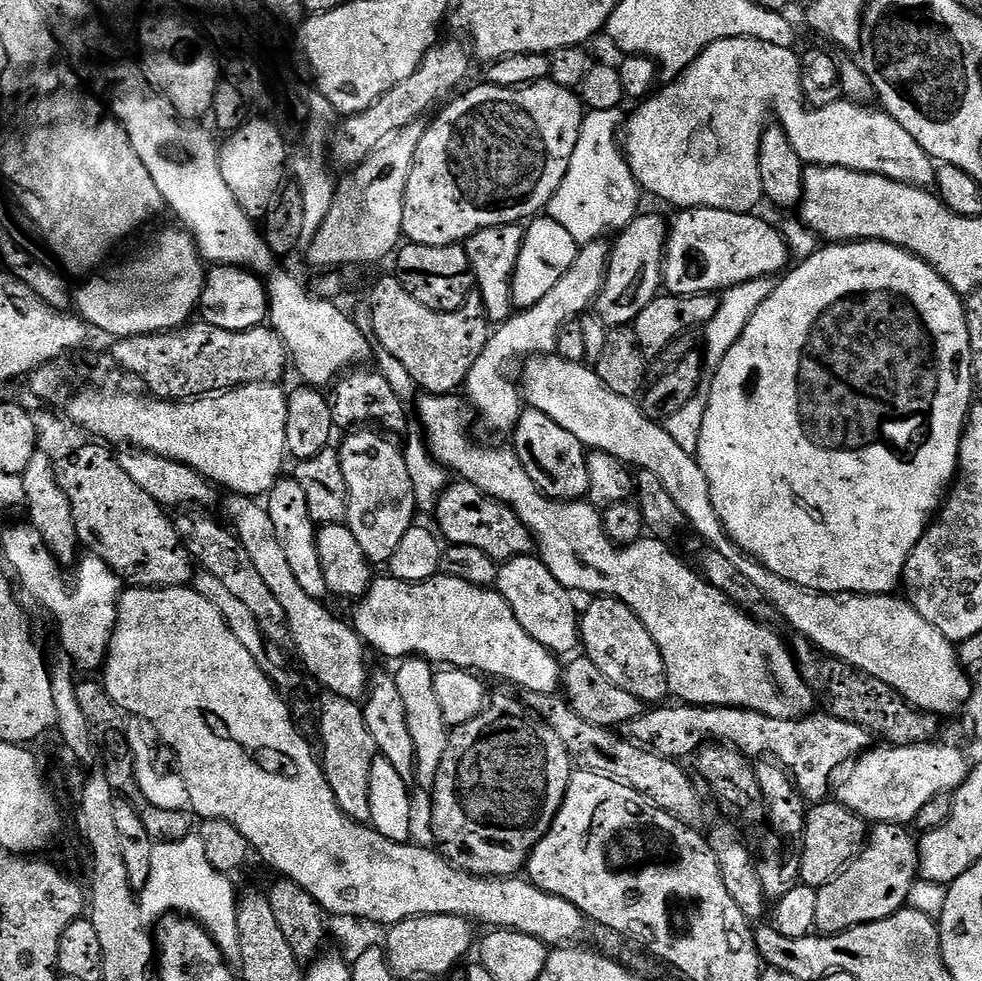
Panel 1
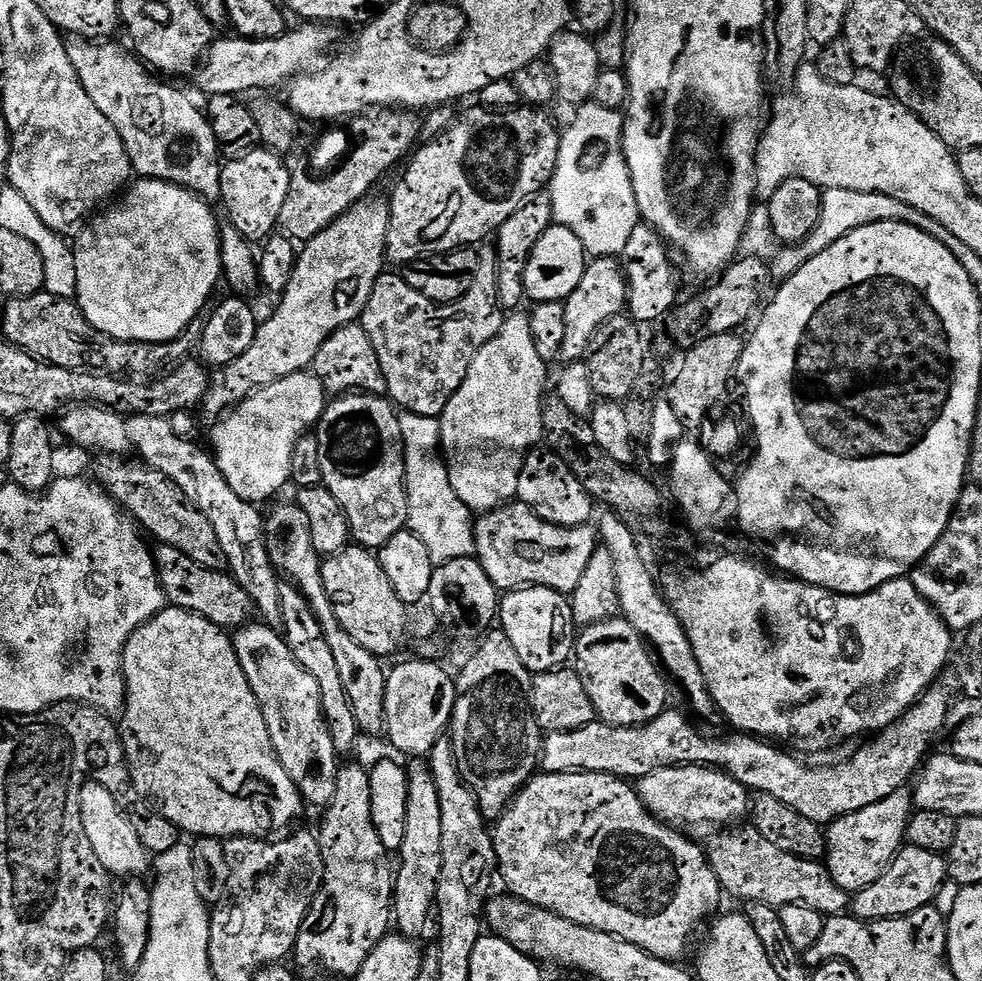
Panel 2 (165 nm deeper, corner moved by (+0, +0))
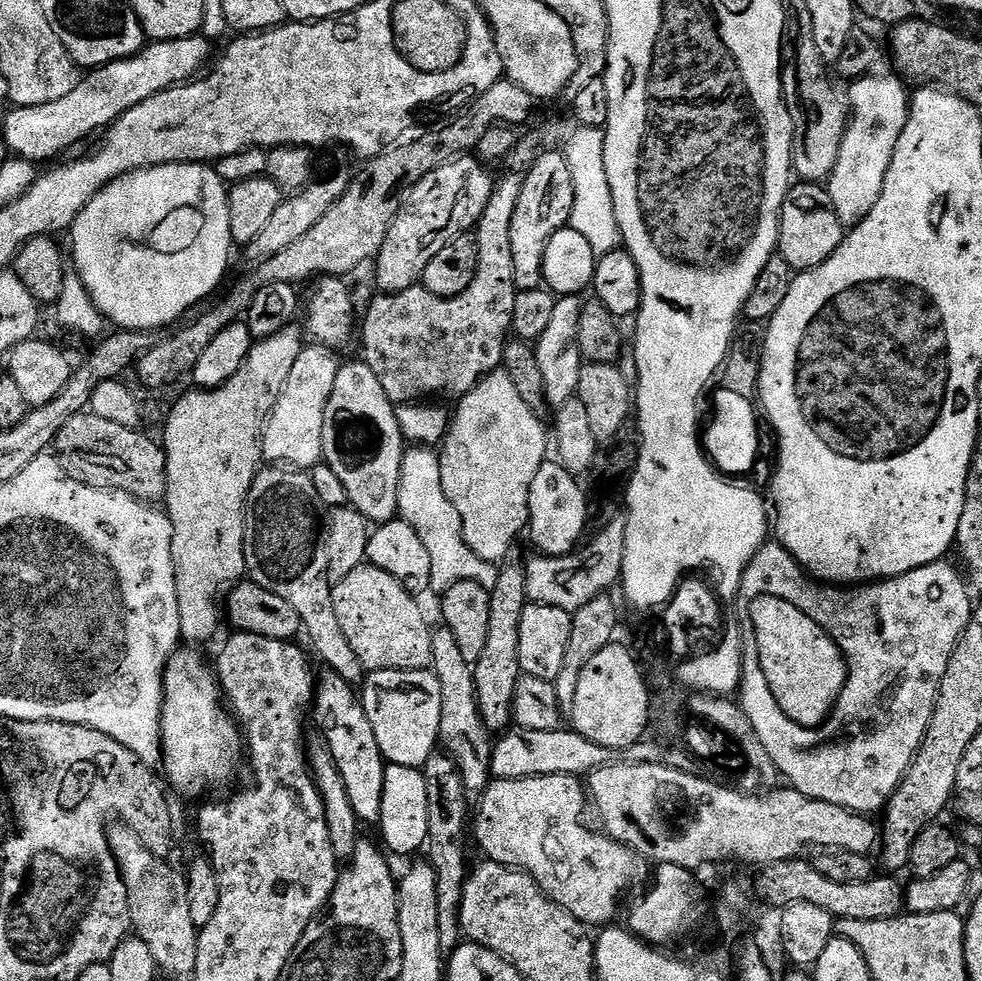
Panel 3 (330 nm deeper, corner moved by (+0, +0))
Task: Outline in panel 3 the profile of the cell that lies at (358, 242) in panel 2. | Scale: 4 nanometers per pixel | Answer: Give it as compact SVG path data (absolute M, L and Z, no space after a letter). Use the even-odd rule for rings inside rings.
M289 326L281 330L278 334L274 334L270 338L266 338L265 340L257 340L252 345L252 349L250 350L250 354L246 358L246 362L242 362L242 366L238 370L238 374L234 374L234 378L230 378L227 380L222 386L218 386L217 388L205 388L203 390L191 390L192 392L188 392L184 397L181 398L180 401L177 402L176 405L173 406L172 409L168 412L168 417L164 420L164 440L162 439L162 447L164 453L166 454L166 490L164 491L164 499L162 501L163 507L166 509L168 513L168 517L170 518L170 522L172 523L172 557L174 558L174 582L176 583L176 589L178 590L178 618L180 619L180 634L181 637L185 641L189 640L189 645L192 646L200 646L196 644L204 644L208 639L211 638L212 635L215 634L216 631L220 628L220 620L222 624L222 604L221 601L227 597L228 593L232 591L233 588L236 587L237 584L241 583L245 579L246 569L244 566L244 504L248 501L248 495L250 494L250 490L252 489L252 483L256 480L256 473L261 471L262 468L262 457L264 455L264 425L268 423L268 415L272 413L274 410L274 406L276 405L276 398L279 396L280 391L282 390L282 386L286 386L286 378L290 378L290 370L294 370L294 362L298 362L298 354L300 353L302 347L302 332L299 327Z

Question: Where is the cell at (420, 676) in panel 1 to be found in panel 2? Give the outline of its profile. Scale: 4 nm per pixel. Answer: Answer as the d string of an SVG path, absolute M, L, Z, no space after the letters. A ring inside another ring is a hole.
M423 763L411 765L408 768L408 801L406 802L406 838L402 838L402 846L398 853L398 867L394 872L394 924L398 929L399 935L419 937L419 932L428 924L428 916L433 915L434 905L436 902L436 887L438 886L438 878L442 874L442 809L438 807L438 786L434 786L434 778L432 773L427 771Z

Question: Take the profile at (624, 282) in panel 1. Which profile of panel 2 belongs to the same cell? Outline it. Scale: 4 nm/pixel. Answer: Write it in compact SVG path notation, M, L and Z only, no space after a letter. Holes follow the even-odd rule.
M615 256L593 259L582 274L582 282L574 286L574 294L563 301L566 310L566 339L562 342L560 360L580 362L588 355L592 335L610 318L621 315L628 306L628 280L624 276L621 261Z

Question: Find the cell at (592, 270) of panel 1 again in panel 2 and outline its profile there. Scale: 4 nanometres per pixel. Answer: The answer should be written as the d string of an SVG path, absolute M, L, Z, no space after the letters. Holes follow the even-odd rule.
M513 311L505 319L502 330L498 330L498 334L494 334L494 338L490 342L486 342L486 346L482 346L482 350L478 350L478 358L474 358L474 362L470 362L470 370L466 374L466 382L462 382L462 386L458 386L458 394L454 394L454 398L450 398L446 410L438 417L440 422L440 447L444 462L448 465L450 486L454 486L454 494L458 494L458 498L462 498L462 502L466 502L466 506L473 514L489 512L517 499L518 478L520 477L524 460L528 457L529 451L535 449L541 443L544 436L544 427L542 426L542 410L544 409L544 397L546 395L544 387L547 384L549 387L550 384L550 376L548 380L550 368L549 365L545 364L542 354L538 354L538 346L534 344L534 334L530 334L531 325L532 318L527 311Z

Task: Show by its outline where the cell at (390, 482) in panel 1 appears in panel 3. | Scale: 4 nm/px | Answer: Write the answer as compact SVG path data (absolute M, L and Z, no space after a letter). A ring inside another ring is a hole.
M356 358L347 364L341 363L338 374L334 378L334 390L330 390L330 402L326 402L324 421L322 422L323 463L338 474L342 486L346 486L348 504L357 508L373 525L388 524L397 519L398 486L402 474L402 462L406 451L406 441L400 423L396 417L397 405L386 398L386 390L382 390L374 370L364 364L363 359Z

